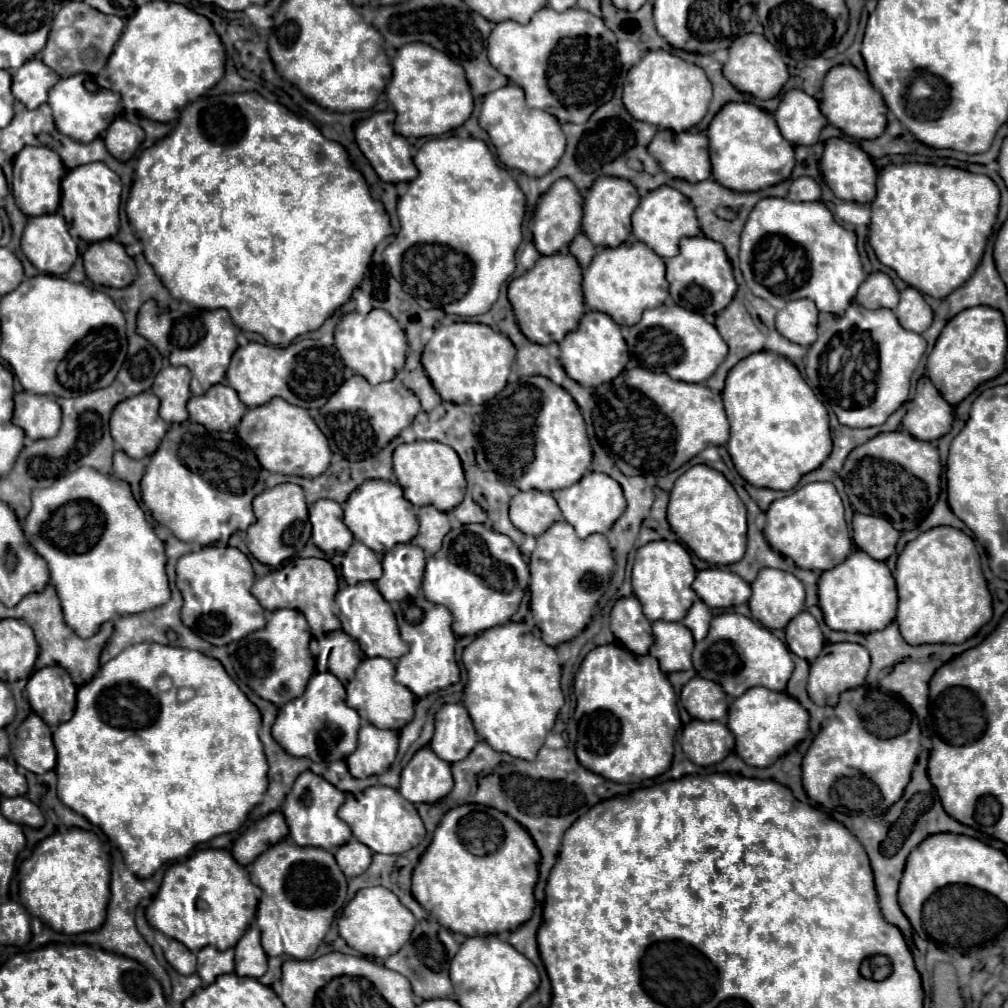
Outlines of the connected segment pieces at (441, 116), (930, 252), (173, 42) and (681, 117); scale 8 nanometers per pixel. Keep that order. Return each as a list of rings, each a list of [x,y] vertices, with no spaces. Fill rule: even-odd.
[[[408,43],[404,47],[398,49],[396,57],[392,59],[392,79],[386,87],[386,95],[388,101],[394,105],[396,109],[396,121],[394,127],[398,123],[398,133],[404,137],[436,137],[436,135],[444,135],[456,127],[460,127],[472,113],[472,93],[470,93],[470,85],[464,77],[464,69],[454,63],[450,57],[446,57],[444,53],[436,51],[430,45],[420,45],[420,43]]]
[[[926,163],[890,165],[878,177],[878,195],[872,203],[870,245],[876,257],[892,267],[902,281],[934,299],[944,299],[974,273],[986,247],[986,239],[996,223],[1000,191],[986,175],[974,175],[958,167],[936,167]]]
[[[150,1],[128,21],[106,69],[114,89],[122,95],[126,111],[158,123],[170,123],[178,119],[186,103],[198,99],[222,79],[224,61],[224,45],[210,19],[178,3]]]
[[[662,49],[648,51],[642,61],[628,71],[622,95],[622,101],[632,117],[662,129],[672,129],[676,133],[700,123],[708,111],[710,99],[712,83],[708,81],[706,73],[698,65],[692,65]]]

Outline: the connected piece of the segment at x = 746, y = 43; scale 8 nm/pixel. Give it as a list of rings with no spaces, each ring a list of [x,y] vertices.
[[[748,33],[748,37],[738,37],[728,49],[730,57],[724,63],[724,77],[742,93],[748,93],[756,99],[772,99],[780,93],[788,81],[788,69],[782,61],[782,52],[776,49],[764,35]]]

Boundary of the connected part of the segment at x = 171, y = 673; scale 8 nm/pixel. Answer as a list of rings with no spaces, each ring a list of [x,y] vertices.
[[[160,643],[130,645],[118,657],[102,665],[96,677],[78,689],[76,699],[78,703],[76,703],[74,717],[58,725],[58,729],[54,731],[54,745],[56,745],[57,753],[57,796],[66,807],[86,817],[92,825],[100,827],[108,835],[108,839],[118,845],[118,849],[122,851],[124,863],[136,877],[148,879],[164,863],[180,859],[180,857],[188,857],[196,845],[206,843],[222,833],[232,833],[240,829],[248,813],[256,805],[262,803],[262,797],[268,787],[268,763],[262,749],[262,741],[258,739],[258,731],[262,725],[260,711],[230,679],[230,675],[224,671],[218,659],[206,657],[200,651],[170,647],[170,645],[160,645]]]

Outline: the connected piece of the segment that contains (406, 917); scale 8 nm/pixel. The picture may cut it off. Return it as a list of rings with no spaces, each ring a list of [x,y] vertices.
[[[368,887],[360,889],[354,899],[344,907],[340,919],[338,919],[338,931],[340,937],[358,953],[384,959],[402,949],[402,945],[408,941],[412,929],[416,925],[414,915],[410,909],[406,909],[400,899],[386,887]]]

